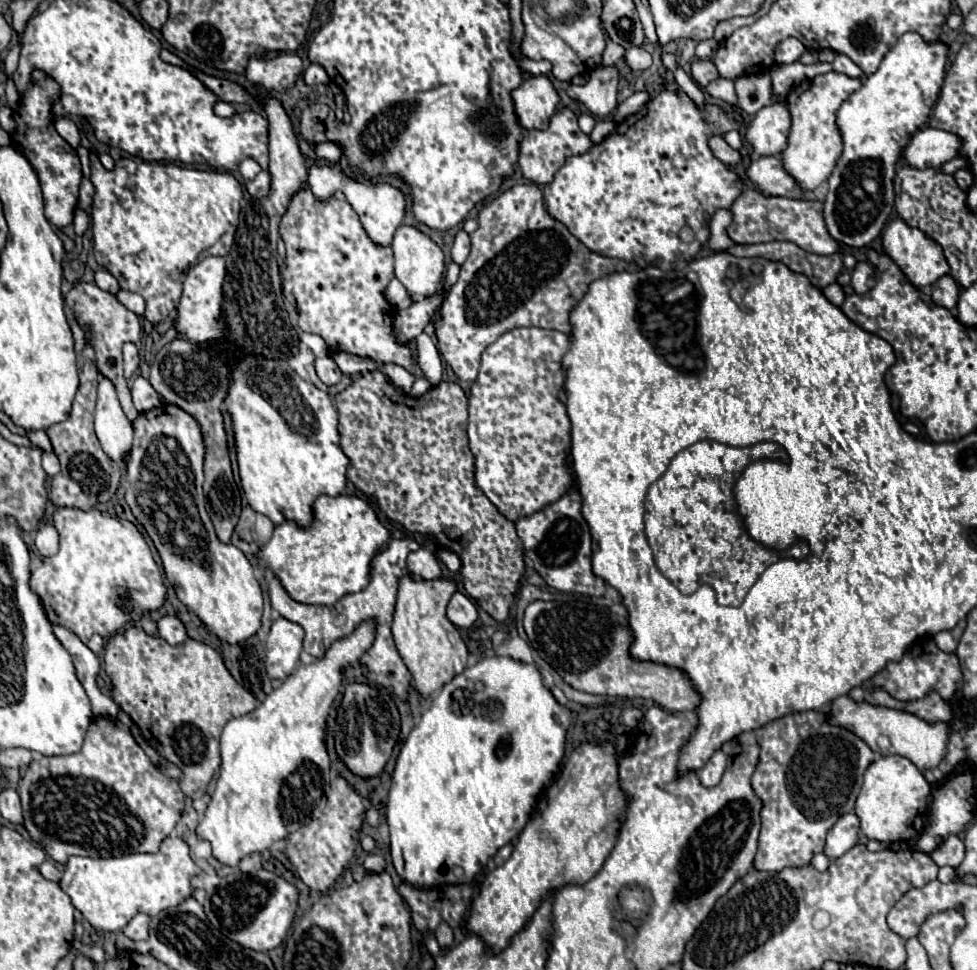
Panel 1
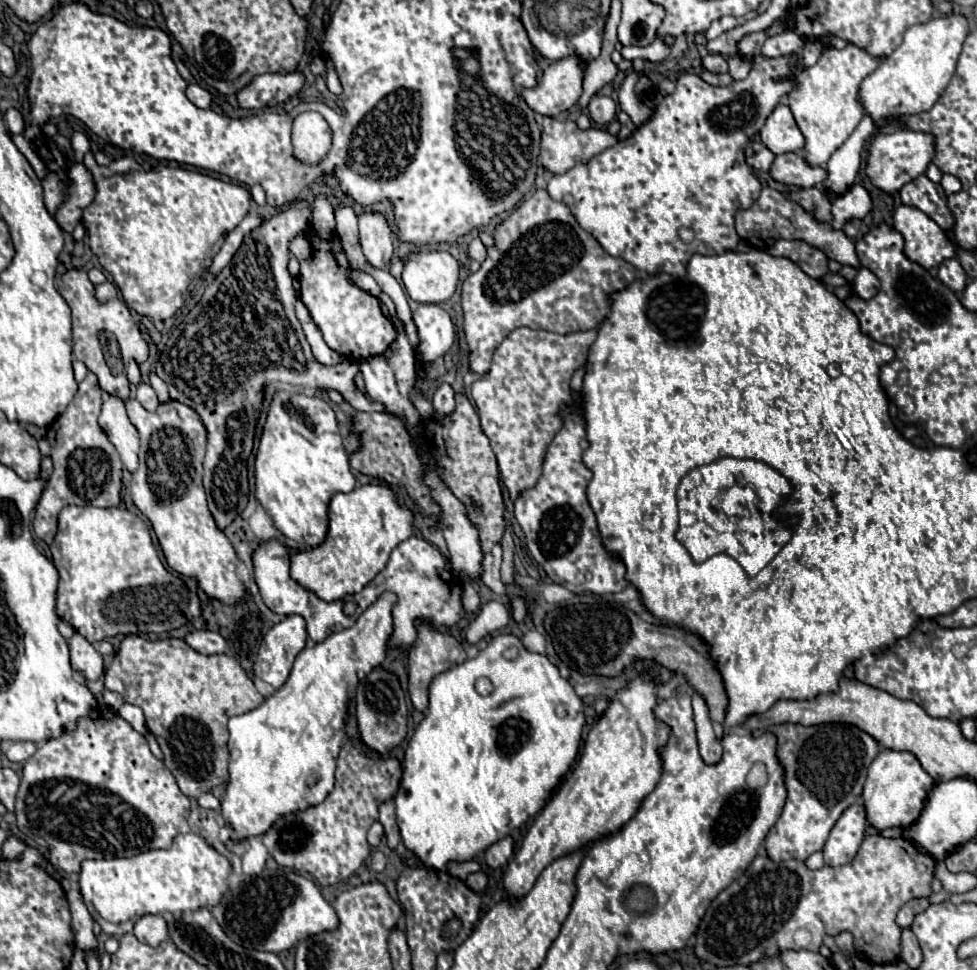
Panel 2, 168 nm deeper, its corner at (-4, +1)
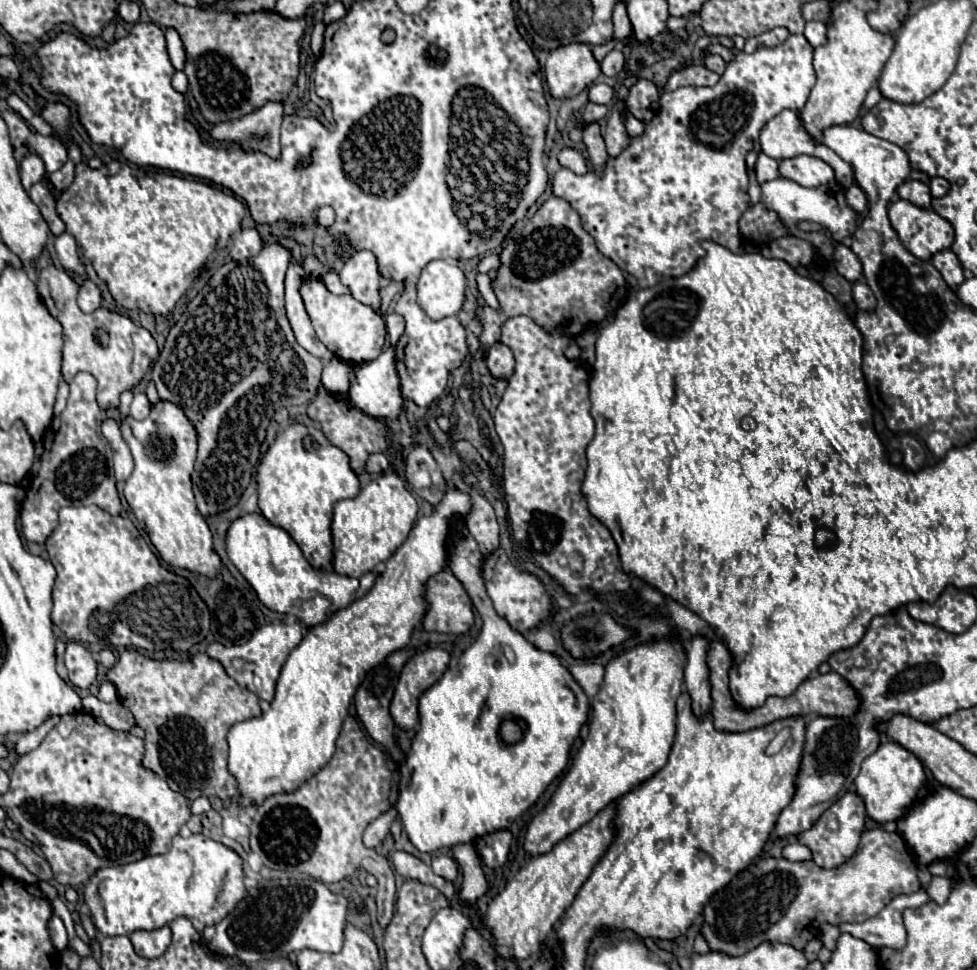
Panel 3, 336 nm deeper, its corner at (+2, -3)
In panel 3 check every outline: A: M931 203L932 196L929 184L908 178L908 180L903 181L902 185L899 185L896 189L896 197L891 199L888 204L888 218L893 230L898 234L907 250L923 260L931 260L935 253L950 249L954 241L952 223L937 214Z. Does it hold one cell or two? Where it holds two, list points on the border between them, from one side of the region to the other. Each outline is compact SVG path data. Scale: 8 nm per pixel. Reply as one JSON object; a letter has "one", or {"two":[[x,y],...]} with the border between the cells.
{"A":{"two":[[896,197],[910,200],[924,208],[931,208]]}}

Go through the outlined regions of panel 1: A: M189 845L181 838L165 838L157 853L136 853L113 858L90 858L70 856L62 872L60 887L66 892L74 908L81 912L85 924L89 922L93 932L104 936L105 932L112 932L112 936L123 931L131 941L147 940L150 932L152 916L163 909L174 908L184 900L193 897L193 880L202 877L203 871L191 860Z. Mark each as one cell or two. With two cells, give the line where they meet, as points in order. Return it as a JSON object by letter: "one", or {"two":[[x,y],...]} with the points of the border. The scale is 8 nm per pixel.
{"A":{"two":[[151,917],[146,913],[138,912],[126,924],[123,930]]}}

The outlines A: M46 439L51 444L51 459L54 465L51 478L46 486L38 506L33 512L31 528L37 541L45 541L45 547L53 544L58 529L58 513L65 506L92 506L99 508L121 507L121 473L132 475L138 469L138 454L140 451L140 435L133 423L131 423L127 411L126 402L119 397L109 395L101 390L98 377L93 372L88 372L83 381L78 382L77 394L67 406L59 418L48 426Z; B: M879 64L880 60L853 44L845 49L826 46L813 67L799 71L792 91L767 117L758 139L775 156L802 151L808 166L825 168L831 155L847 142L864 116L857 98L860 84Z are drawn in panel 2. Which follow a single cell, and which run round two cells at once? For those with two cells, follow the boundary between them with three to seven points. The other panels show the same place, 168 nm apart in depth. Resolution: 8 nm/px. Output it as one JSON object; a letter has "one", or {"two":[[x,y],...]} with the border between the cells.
{"A":{"two":[[105,393],[101,397],[101,408],[97,418],[98,425],[114,447],[125,472]]},"B":{"two":[[784,99],[802,135],[802,150]]}}

